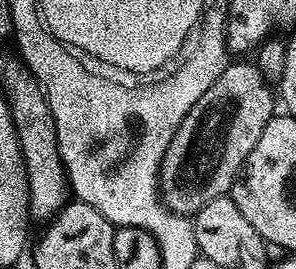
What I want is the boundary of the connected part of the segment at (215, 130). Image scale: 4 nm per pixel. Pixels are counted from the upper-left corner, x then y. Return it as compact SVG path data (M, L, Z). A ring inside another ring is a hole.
M236 60L229 64L202 92L202 100L186 112L182 124L174 132L174 140L170 140L170 148L166 150L166 156L160 165L160 193L164 205L169 206L175 214L195 216L198 211L210 200L225 197L237 185L241 177L244 161L250 156L254 144L258 144L258 136L262 136L262 128L274 117L272 110L272 98L274 102L274 90L270 87L269 79L265 78L262 71L248 60Z

